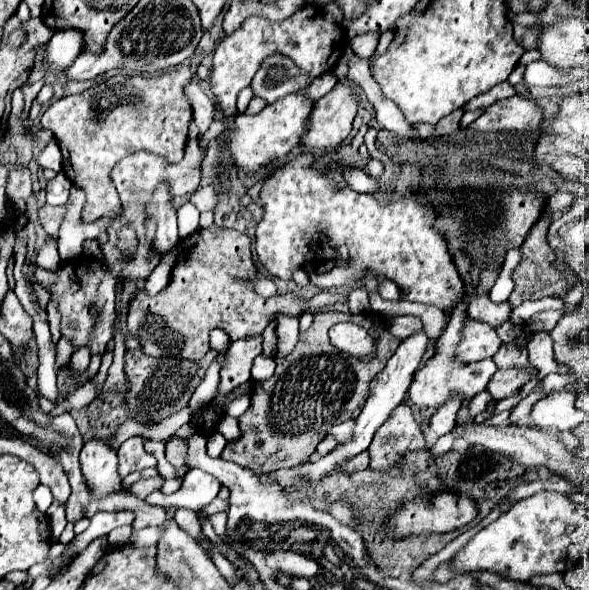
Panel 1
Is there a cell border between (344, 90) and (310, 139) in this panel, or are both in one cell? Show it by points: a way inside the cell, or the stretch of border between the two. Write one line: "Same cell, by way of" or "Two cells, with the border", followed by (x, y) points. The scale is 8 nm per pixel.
Same cell, by way of (332, 126)

